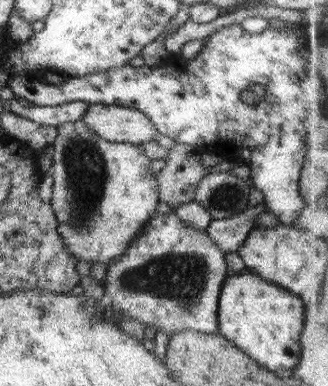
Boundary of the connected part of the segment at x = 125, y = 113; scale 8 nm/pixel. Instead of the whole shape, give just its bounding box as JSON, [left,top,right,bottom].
[81,104,159,146]

